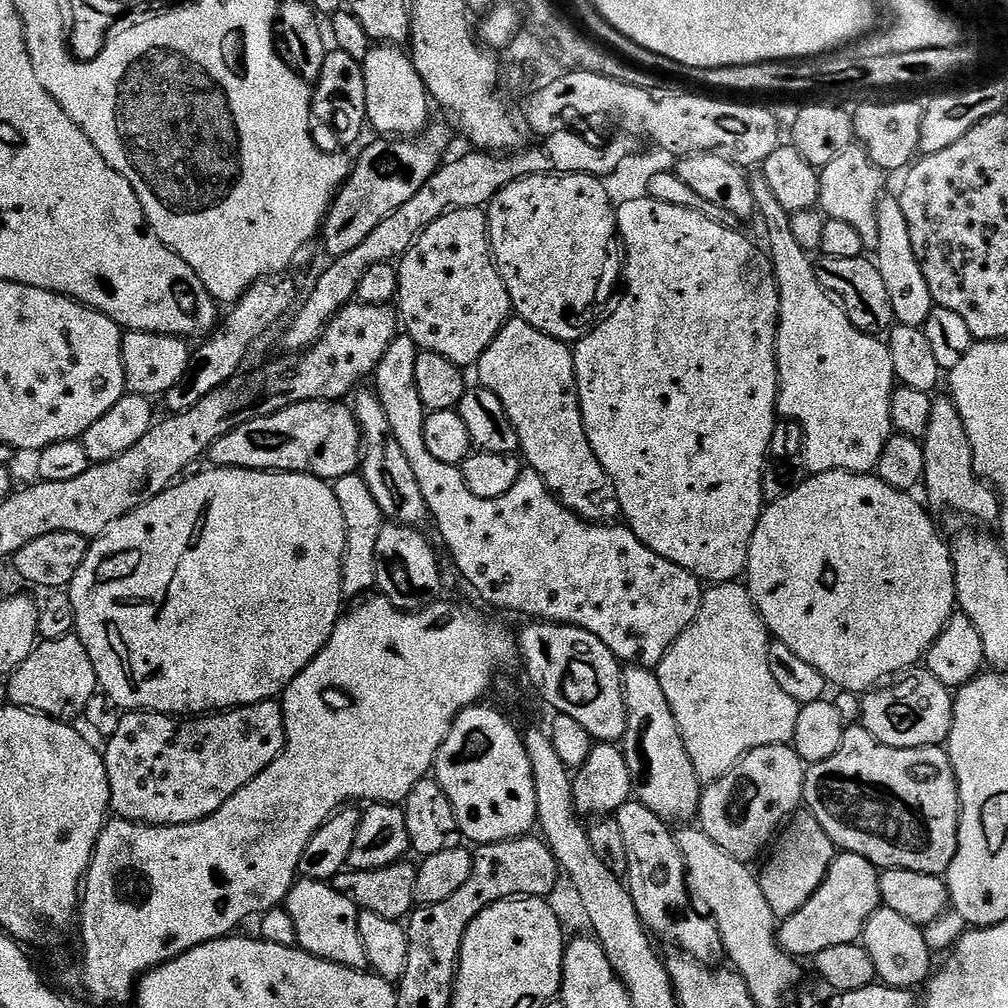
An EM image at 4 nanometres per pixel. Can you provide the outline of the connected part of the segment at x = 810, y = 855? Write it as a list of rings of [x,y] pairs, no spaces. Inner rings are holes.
[[[800,810],[787,821],[771,852],[772,857],[765,862],[764,869],[758,872],[758,879],[770,910],[776,917],[783,918],[802,910],[802,906],[810,902],[814,890],[822,886],[838,849],[826,830],[822,830],[818,818],[814,818],[807,810]]]

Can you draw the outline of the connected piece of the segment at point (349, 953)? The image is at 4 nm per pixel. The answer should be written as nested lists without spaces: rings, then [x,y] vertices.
[[[300,878],[289,887],[286,907],[290,919],[294,921],[294,931],[298,934],[296,943],[303,952],[347,968],[368,968],[362,934],[358,934],[361,911],[350,898],[346,898],[346,894],[338,894],[331,883]]]

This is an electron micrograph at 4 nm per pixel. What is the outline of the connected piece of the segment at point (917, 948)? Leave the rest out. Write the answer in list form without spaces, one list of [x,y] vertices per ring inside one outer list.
[[[883,906],[868,919],[862,943],[870,958],[874,958],[874,970],[879,983],[889,984],[891,988],[916,990],[916,987],[919,989],[931,977],[934,963],[932,964],[932,952],[928,949],[924,932],[921,925],[910,922],[902,918],[902,914]]]

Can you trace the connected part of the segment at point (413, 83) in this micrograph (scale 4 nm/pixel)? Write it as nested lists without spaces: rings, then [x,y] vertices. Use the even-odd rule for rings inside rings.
[[[390,44],[373,46],[362,61],[364,66],[364,77],[366,78],[366,114],[368,124],[376,127],[381,137],[384,138],[415,138],[428,127],[428,104],[430,97],[428,87],[422,82],[418,70],[412,65],[411,55],[403,47]]]

